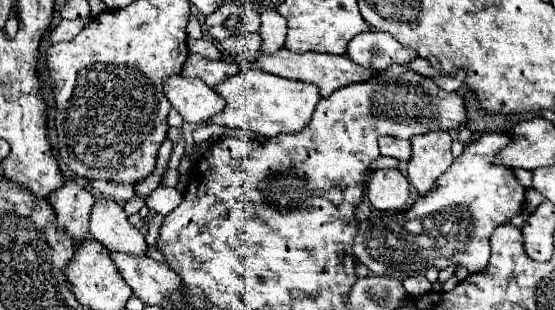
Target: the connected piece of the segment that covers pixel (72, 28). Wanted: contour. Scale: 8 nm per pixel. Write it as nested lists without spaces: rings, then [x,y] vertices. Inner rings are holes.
[[[71,19],[71,21],[61,21],[49,35],[51,45],[61,43],[61,41],[71,41],[87,23],[89,19]]]

